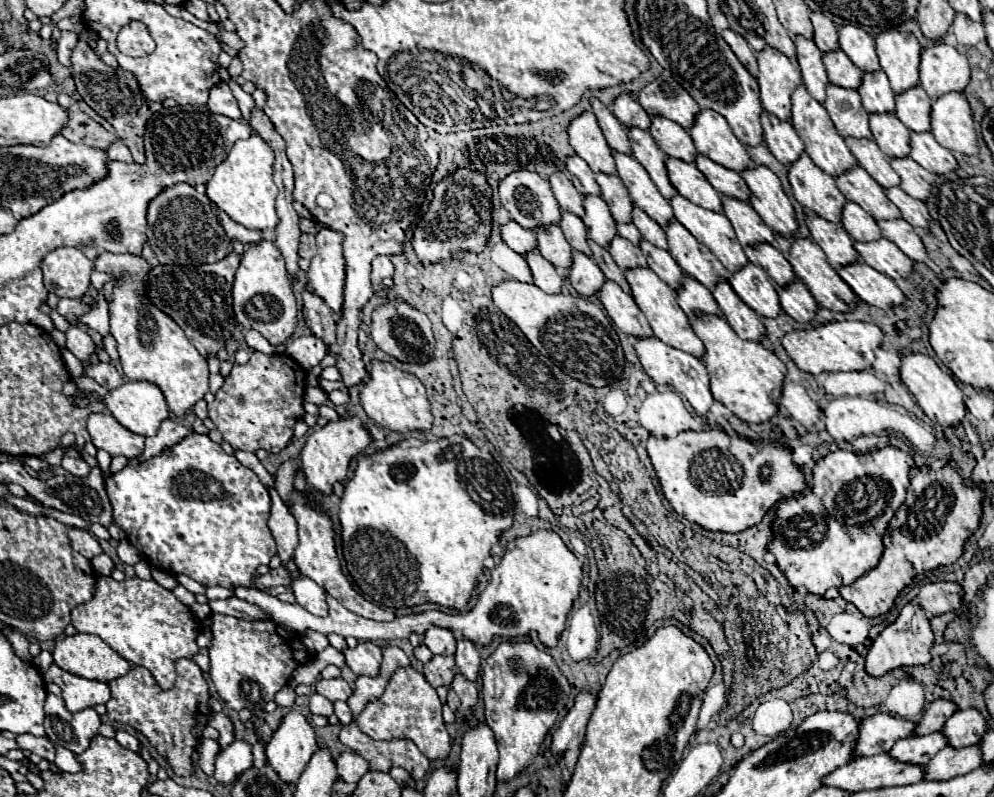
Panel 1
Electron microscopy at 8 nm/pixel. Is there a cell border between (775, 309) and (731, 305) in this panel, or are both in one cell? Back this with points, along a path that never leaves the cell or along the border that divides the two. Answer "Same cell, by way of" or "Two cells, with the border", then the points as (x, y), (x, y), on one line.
Two cells, with the border (729, 282), (735, 294), (738, 294), (738, 297), (748, 307), (751, 307), (755, 314), (762, 318)

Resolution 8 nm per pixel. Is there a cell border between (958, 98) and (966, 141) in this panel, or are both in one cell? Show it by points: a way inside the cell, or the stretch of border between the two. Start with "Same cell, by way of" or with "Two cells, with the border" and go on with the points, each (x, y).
Same cell, by way of (963, 140)

